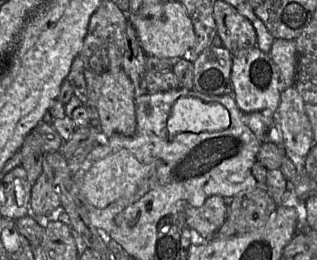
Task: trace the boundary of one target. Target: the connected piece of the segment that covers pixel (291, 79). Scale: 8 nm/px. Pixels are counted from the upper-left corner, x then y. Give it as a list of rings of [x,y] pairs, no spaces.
[[[275,39],[269,55],[278,70],[280,92],[290,86],[295,86],[297,73],[297,50],[295,40]]]

